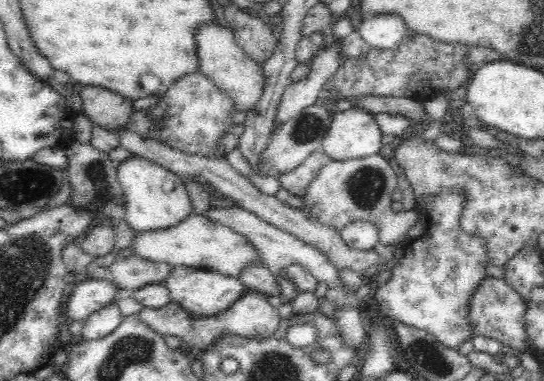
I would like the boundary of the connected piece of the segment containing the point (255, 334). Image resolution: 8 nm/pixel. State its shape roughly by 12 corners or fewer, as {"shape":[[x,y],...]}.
{"shape":[[241,294],[225,311],[194,317],[173,300],[159,309],[117,303],[189,350],[223,335],[265,340],[282,320],[268,296]]}

